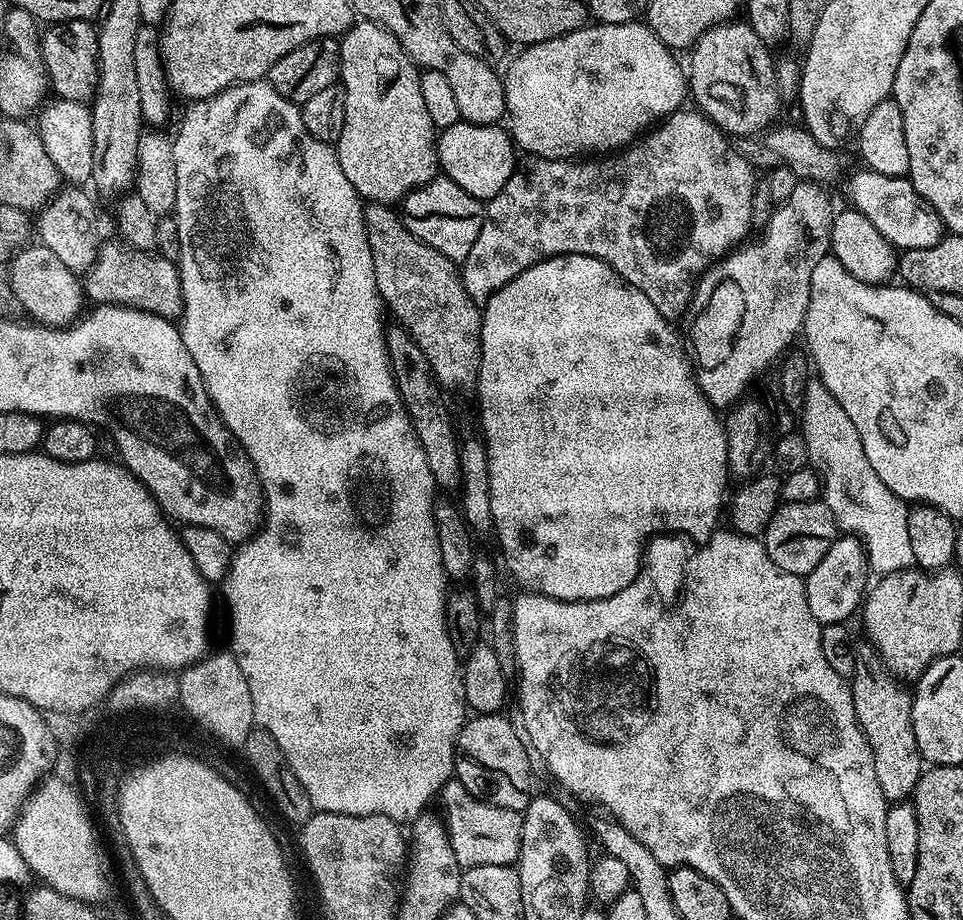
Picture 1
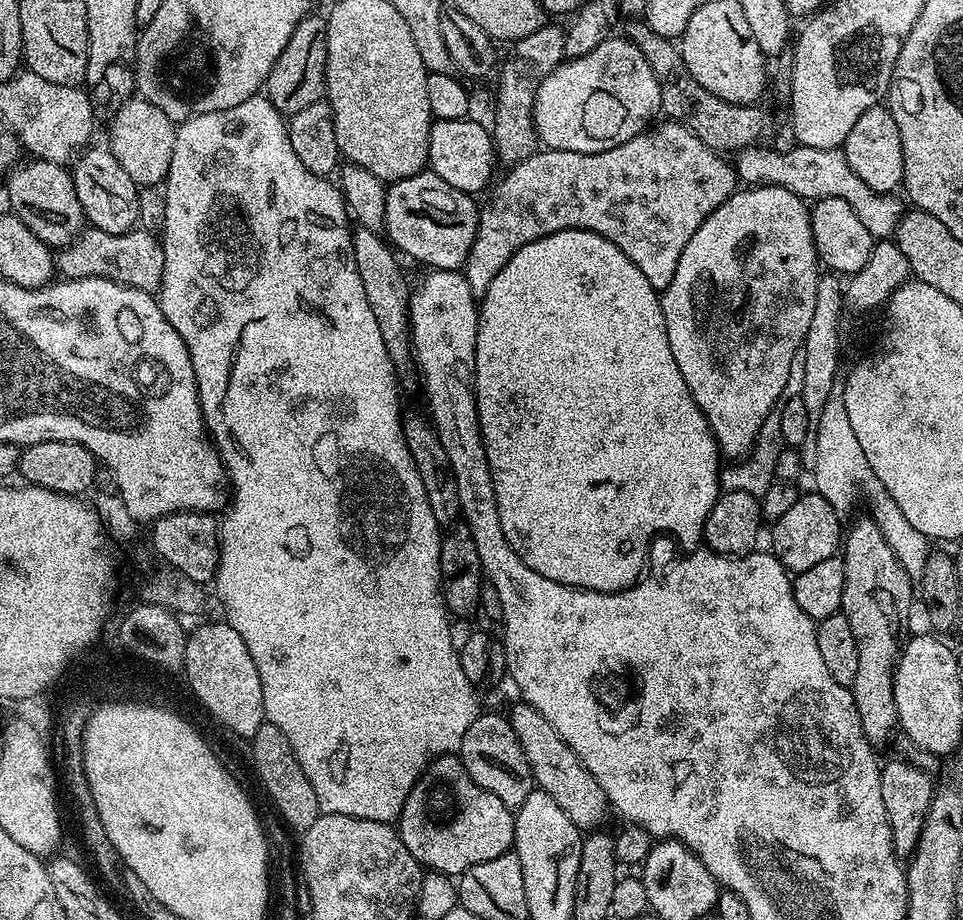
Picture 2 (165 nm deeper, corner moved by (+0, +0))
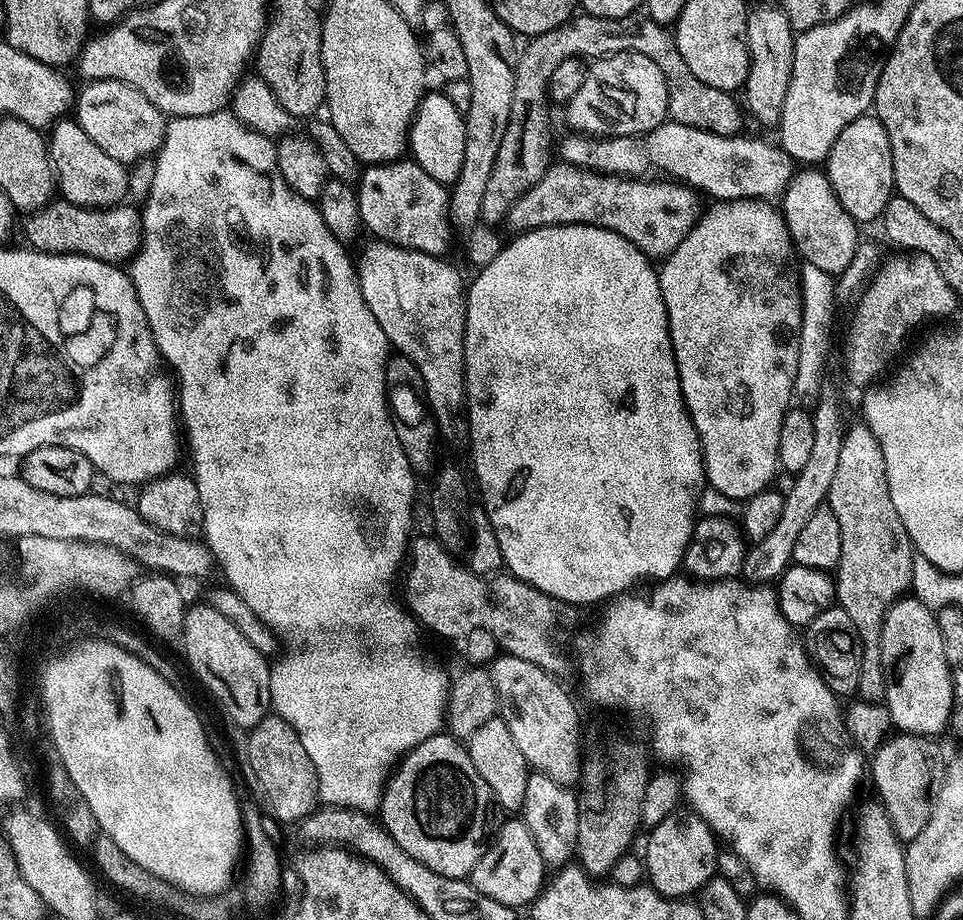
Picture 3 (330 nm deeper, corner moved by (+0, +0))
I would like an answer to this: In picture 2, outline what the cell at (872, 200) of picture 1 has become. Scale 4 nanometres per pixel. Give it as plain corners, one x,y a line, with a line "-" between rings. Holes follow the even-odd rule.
749,146
747,148
739,149
738,155
740,157
734,160
734,167
736,175
745,185
748,186
763,186
769,184
770,186
778,186
779,188
785,188
790,190
794,194
798,194
805,200
805,202
815,202
821,200
822,197
826,198
842,198
842,202
846,202
850,206
850,210
854,210
854,214
858,214
859,220
862,221
862,226
866,226
866,230
870,230
870,234
873,238
888,238
895,233
896,229
900,227
901,219
906,211
905,205
900,205
899,195
885,194
883,192
875,192
870,186
866,186
866,182
862,182
862,178
858,178
858,174
854,174
854,170
850,170
850,162
846,162
843,151
840,148
806,148
803,146
793,146
788,152
778,152
775,147
768,146
768,148
760,148
761,146

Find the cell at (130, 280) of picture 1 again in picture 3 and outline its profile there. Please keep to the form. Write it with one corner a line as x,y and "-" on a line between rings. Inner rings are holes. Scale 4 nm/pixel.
56,198
45,208
23,217
24,236
28,239
25,241
27,247
38,252
85,256
120,266
131,261
140,247
140,239
144,237
141,215
141,209
132,202
121,202
109,208
88,208
86,205
74,205
66,199

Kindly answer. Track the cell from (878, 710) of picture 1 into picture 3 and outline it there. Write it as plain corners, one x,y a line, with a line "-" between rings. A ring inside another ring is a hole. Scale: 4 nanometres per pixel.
864,422
853,428
851,425
844,433
826,507
838,518
838,530
842,530
842,554
834,569
836,604
850,614
862,648
856,692
861,700
880,702
886,690
880,661
884,615
895,600
911,589
914,549
910,534
906,534
906,526
902,526
902,518
898,518
898,510
894,510
894,501
890,498
882,446

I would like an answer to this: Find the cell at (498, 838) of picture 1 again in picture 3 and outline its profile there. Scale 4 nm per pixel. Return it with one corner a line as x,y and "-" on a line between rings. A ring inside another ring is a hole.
437,734
414,746
393,767
378,819
410,858
430,866
434,874
462,880
471,877
490,843
492,808
490,786
474,770
467,747
451,734

